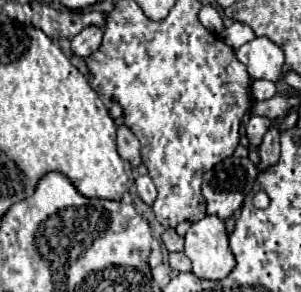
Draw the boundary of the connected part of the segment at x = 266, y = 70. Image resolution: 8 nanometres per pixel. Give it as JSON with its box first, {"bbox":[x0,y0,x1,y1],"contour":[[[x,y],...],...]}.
{"bbox":[236,37,284,81],"contour":[[[254,37],[252,41],[244,43],[236,51],[236,57],[246,65],[248,75],[252,79],[278,81],[282,75],[284,53],[268,37]]]}

